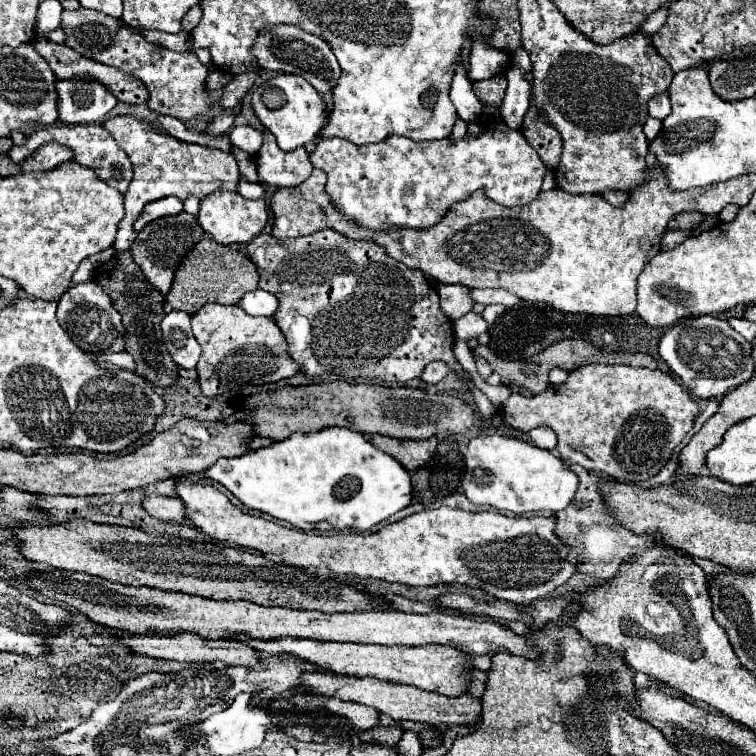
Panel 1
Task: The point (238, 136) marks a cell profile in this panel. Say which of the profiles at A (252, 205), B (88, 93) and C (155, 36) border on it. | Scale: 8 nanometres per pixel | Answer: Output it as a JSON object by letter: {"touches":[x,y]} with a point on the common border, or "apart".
{"A":"apart","B":"apart","C":"apart"}

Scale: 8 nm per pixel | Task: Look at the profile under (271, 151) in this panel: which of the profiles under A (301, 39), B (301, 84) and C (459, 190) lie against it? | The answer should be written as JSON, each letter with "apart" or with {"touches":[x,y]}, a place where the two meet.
{"A":"apart","B":{"touches":[277,143]},"C":{"touches":[311,162]}}

